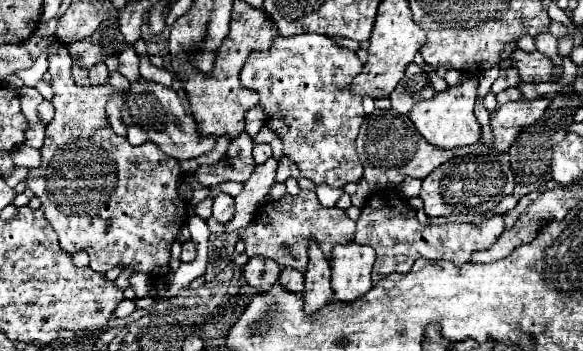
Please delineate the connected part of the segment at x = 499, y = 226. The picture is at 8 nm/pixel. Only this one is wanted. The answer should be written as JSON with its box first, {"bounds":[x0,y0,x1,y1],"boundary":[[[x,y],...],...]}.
{"bounds":[355,190,503,282],"boundary":[[[377,190],[373,192],[365,206],[361,208],[361,216],[357,220],[357,234],[355,242],[375,248],[377,262],[373,266],[373,282],[385,278],[393,272],[409,272],[413,262],[417,258],[441,258],[455,266],[465,264],[471,258],[473,250],[489,248],[495,238],[503,232],[503,216],[493,216],[481,224],[441,224],[441,226],[423,226],[417,222],[413,208],[407,200],[397,198],[397,194],[391,194],[397,190]]]}

